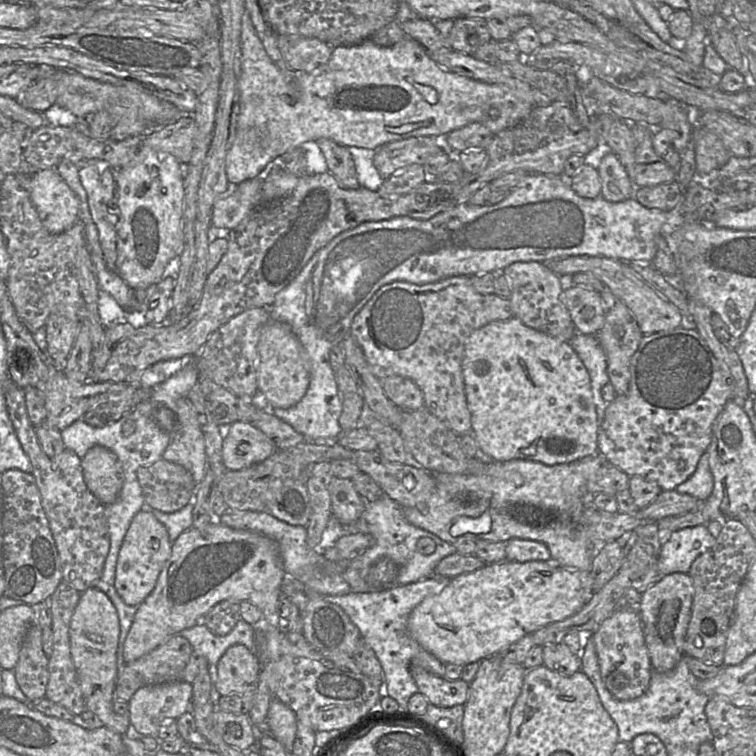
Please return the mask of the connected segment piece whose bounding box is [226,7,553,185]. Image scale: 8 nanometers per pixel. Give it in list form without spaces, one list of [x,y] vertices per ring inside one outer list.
[[[246,7],[241,20],[241,42],[242,72],[239,80],[239,116],[236,127],[236,136],[226,156],[226,174],[228,181],[236,185],[247,179],[263,176],[266,170],[270,167],[270,164],[275,160],[280,160],[281,155],[301,146],[305,142],[316,141],[319,138],[328,138],[346,147],[356,146],[377,150],[377,148],[386,143],[403,140],[410,137],[432,136],[443,139],[452,131],[474,122],[482,123],[496,134],[504,129],[508,129],[519,124],[529,116],[530,112],[535,107],[547,106],[553,102],[540,90],[533,87],[531,87],[530,92],[523,92],[503,84],[488,84],[447,71],[430,58],[427,50],[420,43],[407,35],[404,35],[401,40],[391,46],[378,45],[370,38],[367,38],[357,44],[335,46],[333,47],[332,55],[328,64],[326,65],[326,69],[318,74],[307,73],[302,70],[293,70],[282,73],[277,65],[268,56],[260,38],[256,33]]]

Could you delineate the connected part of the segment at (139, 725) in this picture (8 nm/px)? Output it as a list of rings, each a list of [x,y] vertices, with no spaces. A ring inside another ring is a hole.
[[[173,681],[139,688],[129,704],[131,733],[156,736],[159,728],[191,708],[192,683]]]

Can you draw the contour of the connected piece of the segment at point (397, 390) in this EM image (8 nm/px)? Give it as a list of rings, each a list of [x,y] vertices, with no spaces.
[[[388,376],[382,380],[382,386],[389,400],[400,409],[415,411],[424,407],[423,394],[411,379]]]

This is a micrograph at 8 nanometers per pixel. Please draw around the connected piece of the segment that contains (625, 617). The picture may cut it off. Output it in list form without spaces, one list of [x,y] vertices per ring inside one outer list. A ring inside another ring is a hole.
[[[638,607],[618,608],[592,633],[601,677],[609,692],[619,700],[640,697],[648,688],[652,665],[645,643]]]

